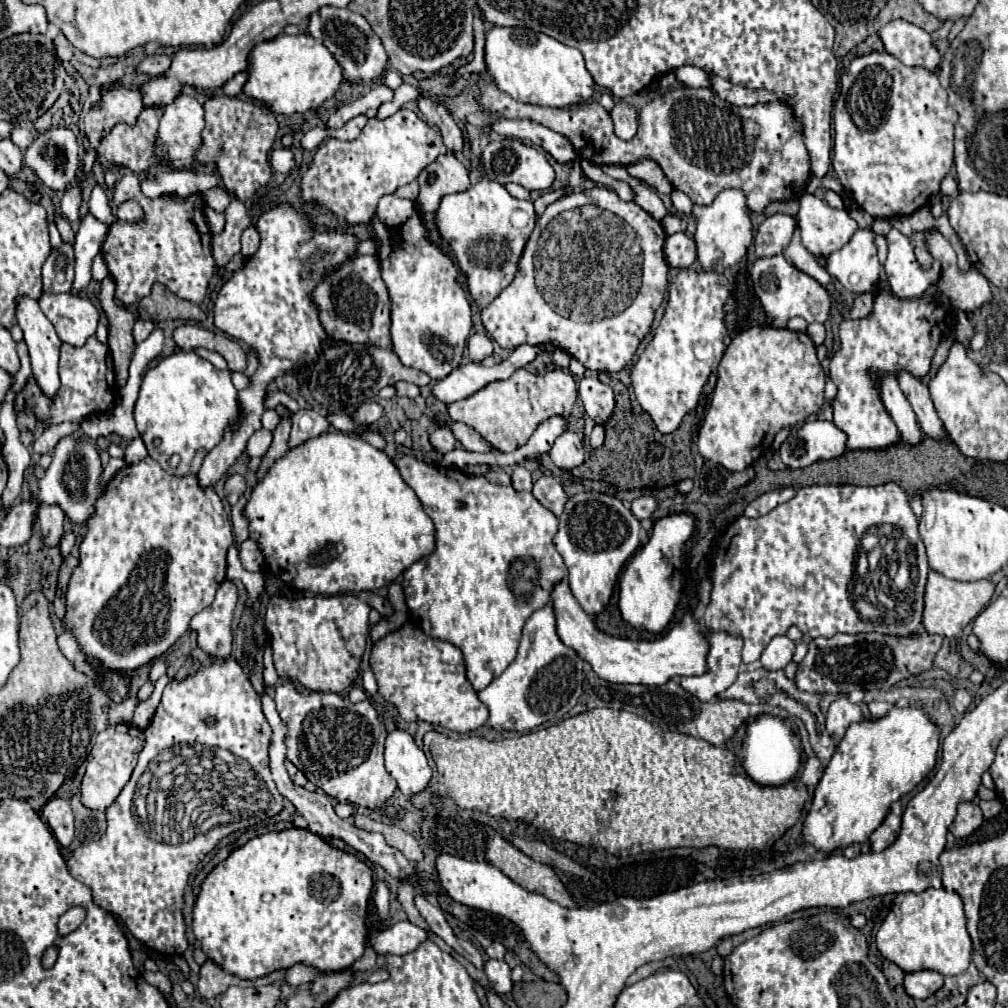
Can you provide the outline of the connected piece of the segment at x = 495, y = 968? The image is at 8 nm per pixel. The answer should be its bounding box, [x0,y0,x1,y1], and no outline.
[484,960,512,994]

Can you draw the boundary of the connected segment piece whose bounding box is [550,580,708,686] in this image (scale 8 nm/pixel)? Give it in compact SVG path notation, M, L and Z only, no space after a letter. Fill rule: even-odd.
M562 580L552 588L552 608L556 614L556 632L560 640L576 650L576 654L586 660L592 670L606 682L612 684L646 684L646 686L660 686L666 684L672 676L692 676L692 674L704 674L706 670L706 652L708 642L704 638L704 632L698 624L698 620L692 614L686 614L680 624L676 624L668 634L664 634L658 640L650 642L634 642L626 638L614 638L604 632L600 632L594 626L592 616L588 616L576 598L572 596L568 584Z

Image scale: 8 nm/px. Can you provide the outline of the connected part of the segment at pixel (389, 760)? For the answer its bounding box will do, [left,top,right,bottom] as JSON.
[384,730,432,796]

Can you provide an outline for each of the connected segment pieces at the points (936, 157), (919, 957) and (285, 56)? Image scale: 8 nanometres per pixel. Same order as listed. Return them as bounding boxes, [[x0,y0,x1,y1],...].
[[832,52,956,218],[876,888,972,976],[242,34,344,114]]

